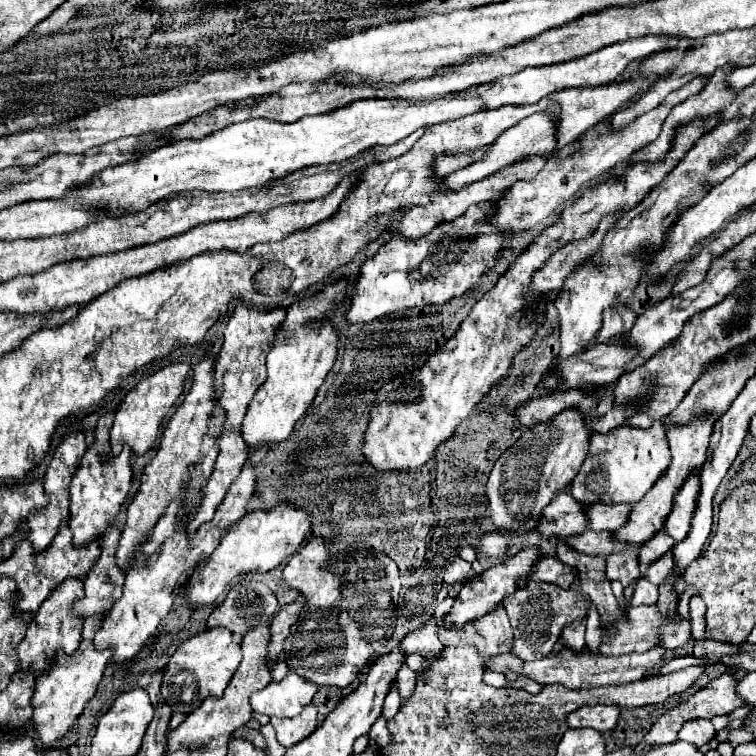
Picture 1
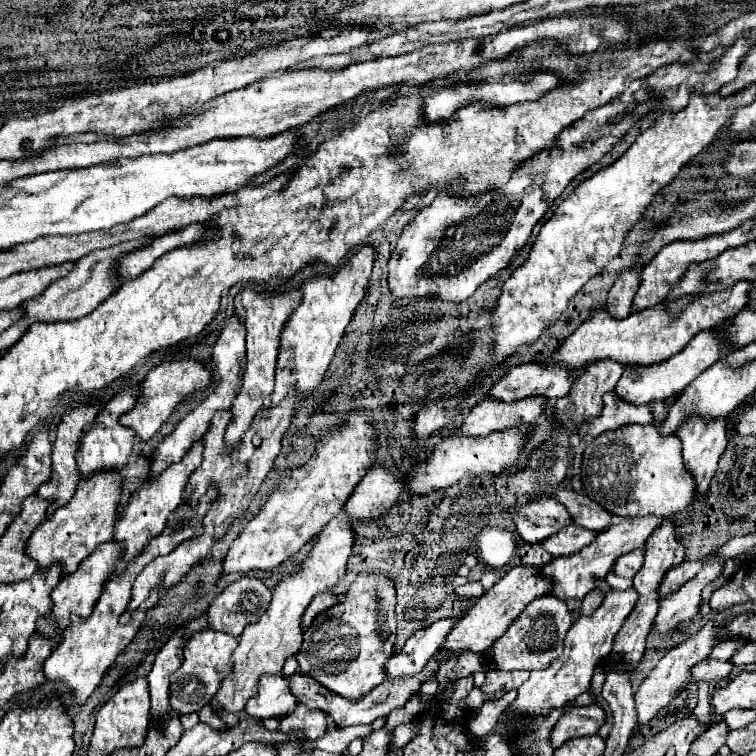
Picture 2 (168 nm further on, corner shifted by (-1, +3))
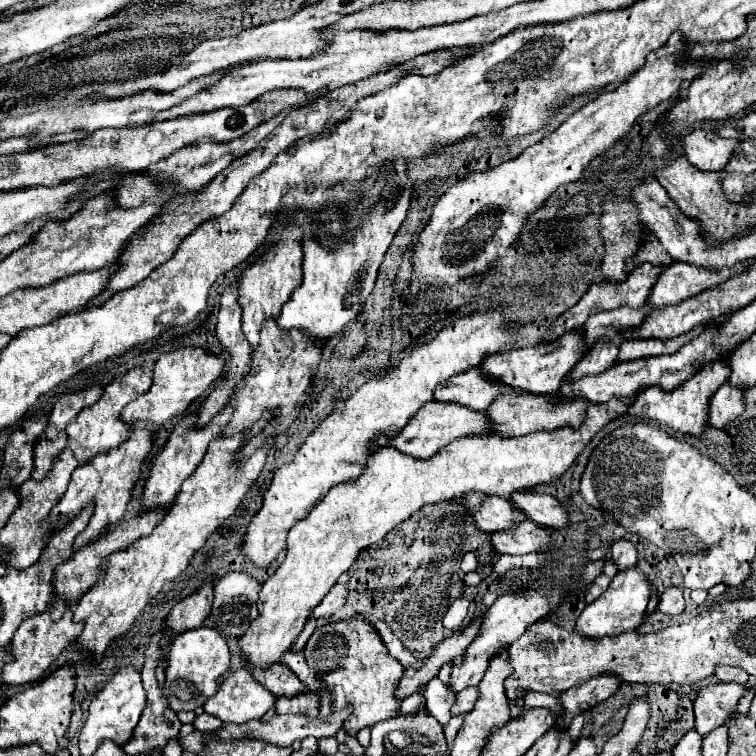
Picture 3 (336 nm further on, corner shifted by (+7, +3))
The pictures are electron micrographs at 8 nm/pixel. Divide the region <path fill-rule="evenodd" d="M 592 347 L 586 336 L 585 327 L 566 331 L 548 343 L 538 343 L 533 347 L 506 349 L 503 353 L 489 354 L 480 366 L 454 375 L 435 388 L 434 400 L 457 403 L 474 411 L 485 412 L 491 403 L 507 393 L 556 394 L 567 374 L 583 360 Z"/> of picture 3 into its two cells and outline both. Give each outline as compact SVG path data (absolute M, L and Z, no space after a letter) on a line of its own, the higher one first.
M579 327L566 331L563 335L555 338L553 341L548 343L538 343L533 347L527 348L516 348L516 350L506 349L503 353L489 354L482 360L483 371L486 371L489 377L497 379L499 382L503 382L508 386L522 389L522 391L531 394L556 394L559 392L559 388L562 385L562 381L566 378L567 374L574 369L575 365L579 361L583 360L584 355L587 354L589 348L592 347L589 343L589 339L586 336L585 327Z
M480 365L439 384L435 388L434 400L457 403L474 411L485 412L495 399L512 392L522 394L524 391L489 377Z

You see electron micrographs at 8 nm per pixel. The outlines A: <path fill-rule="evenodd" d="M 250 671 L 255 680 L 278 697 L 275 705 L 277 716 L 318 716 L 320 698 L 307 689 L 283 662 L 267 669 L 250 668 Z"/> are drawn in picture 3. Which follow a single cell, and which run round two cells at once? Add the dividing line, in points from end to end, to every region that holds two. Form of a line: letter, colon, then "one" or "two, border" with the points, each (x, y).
A: two, border (312, 693), (294, 696), (281, 695), (278, 698)

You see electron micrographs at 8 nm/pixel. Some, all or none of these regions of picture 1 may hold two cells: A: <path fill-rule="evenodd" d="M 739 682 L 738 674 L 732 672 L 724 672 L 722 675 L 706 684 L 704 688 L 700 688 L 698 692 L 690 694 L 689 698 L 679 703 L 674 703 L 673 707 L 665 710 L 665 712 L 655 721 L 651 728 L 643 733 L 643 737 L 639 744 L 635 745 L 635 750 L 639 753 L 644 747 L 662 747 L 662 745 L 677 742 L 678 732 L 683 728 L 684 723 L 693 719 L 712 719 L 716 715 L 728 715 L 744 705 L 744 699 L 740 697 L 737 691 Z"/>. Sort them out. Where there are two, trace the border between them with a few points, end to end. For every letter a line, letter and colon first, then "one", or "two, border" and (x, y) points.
A: one

